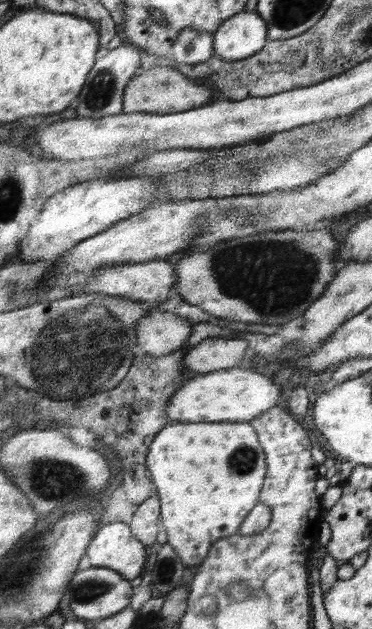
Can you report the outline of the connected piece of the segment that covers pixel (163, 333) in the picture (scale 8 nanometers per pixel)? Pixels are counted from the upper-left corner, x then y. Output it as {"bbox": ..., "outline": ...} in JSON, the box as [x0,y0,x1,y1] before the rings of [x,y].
{"bbox":[138,311,194,355],"outline":[[[155,311],[138,323],[138,345],[149,355],[171,355],[189,341],[194,326],[175,312]]]}

